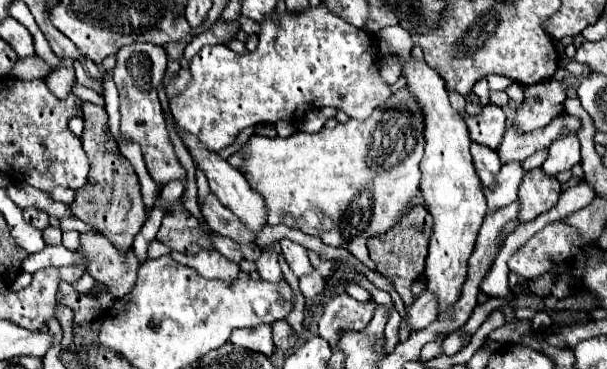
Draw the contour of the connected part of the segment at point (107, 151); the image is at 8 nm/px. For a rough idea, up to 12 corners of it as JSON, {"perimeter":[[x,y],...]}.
{"perimeter":[[84,103],[90,173],[68,205],[118,251],[148,211],[104,107]]}

